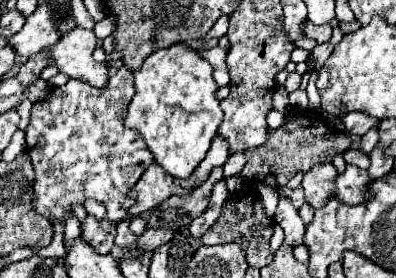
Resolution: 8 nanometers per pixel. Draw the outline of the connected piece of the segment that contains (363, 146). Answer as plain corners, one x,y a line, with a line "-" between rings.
375,128
375,130
369,130
367,134
363,134
363,136
361,136
361,140
359,140
359,150
363,150
365,154
369,154
369,152
375,148
377,140
379,140
377,128

